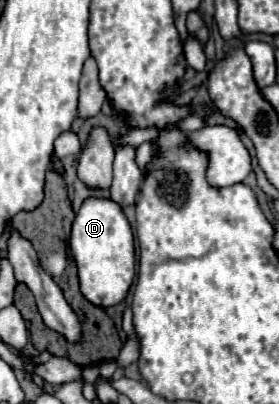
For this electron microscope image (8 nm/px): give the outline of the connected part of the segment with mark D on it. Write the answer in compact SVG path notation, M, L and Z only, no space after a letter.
M88 197L82 203L72 223L70 253L78 267L80 291L90 303L110 307L126 297L134 279L134 237L118 203L98 197Z

